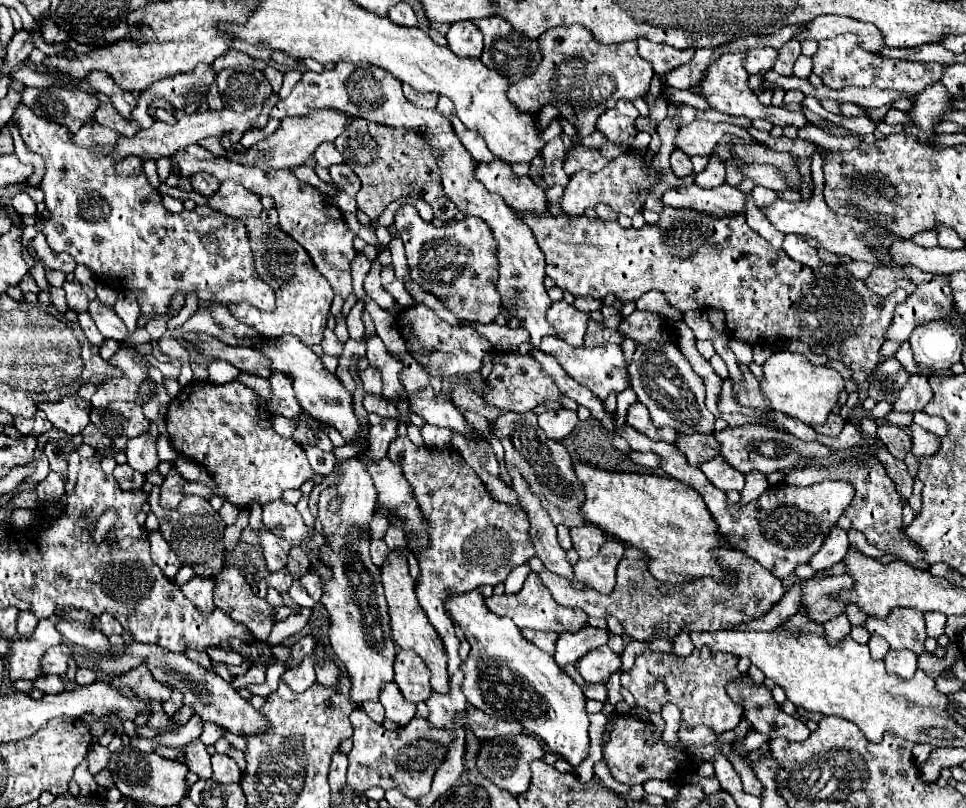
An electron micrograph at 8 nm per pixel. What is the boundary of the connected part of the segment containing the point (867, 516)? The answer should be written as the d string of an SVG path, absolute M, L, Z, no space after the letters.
M871 456L867 458L863 464L861 460L853 458L853 464L837 464L837 466L807 466L807 468L795 468L785 476L787 484L793 486L809 486L821 480L847 480L849 484L855 486L855 498L853 504L847 508L847 518L853 522L853 528L863 532L865 538L885 550L887 554L895 554L901 556L907 564L913 564L921 570L929 570L927 562L923 560L921 552L917 552L917 548L913 548L913 544L909 544L909 538L905 536L903 528L901 528L901 508L903 502L895 490L895 484L891 482L891 478L885 474L885 468L881 466L881 462Z

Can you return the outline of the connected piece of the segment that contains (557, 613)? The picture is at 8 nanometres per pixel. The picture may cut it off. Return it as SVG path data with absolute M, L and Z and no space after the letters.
M529 572L523 588L517 594L501 594L501 596L491 596L487 598L487 606L491 612L497 616L509 616L519 628L531 628L531 630L553 630L557 634L561 632L571 632L583 628L587 622L587 614L581 612L579 608L565 608L559 606L551 592L541 584L541 578L535 572Z

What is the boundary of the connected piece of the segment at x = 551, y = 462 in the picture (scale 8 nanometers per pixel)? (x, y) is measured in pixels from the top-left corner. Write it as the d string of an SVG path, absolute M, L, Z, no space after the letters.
M509 412L509 414L501 414L491 424L493 424L491 428L493 436L501 440L505 448L505 464L515 466L521 472L529 490L539 496L553 524L555 526L565 524L569 528L583 524L585 520L579 514L579 506L585 494L581 492L581 482L573 472L573 462L567 450L559 442L547 438L545 432L541 432L541 428L537 426L537 416L533 412L527 412L527 414Z

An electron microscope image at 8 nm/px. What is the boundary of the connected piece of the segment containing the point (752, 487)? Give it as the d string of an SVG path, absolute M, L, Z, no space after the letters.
M761 472L745 474L745 488L741 490L739 504L749 504L749 502L757 500L767 488L769 488L769 482L767 482L765 474L761 474Z

